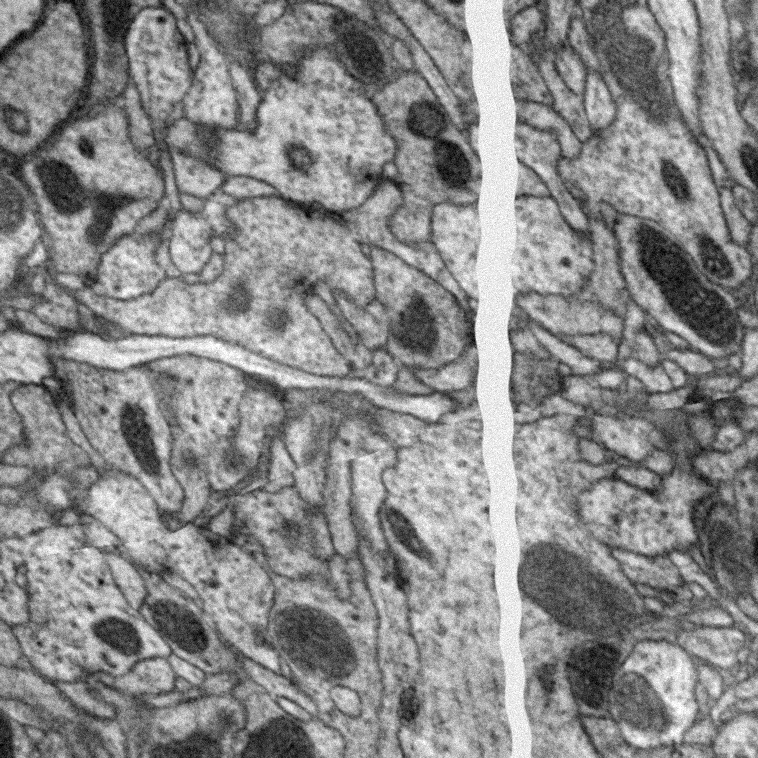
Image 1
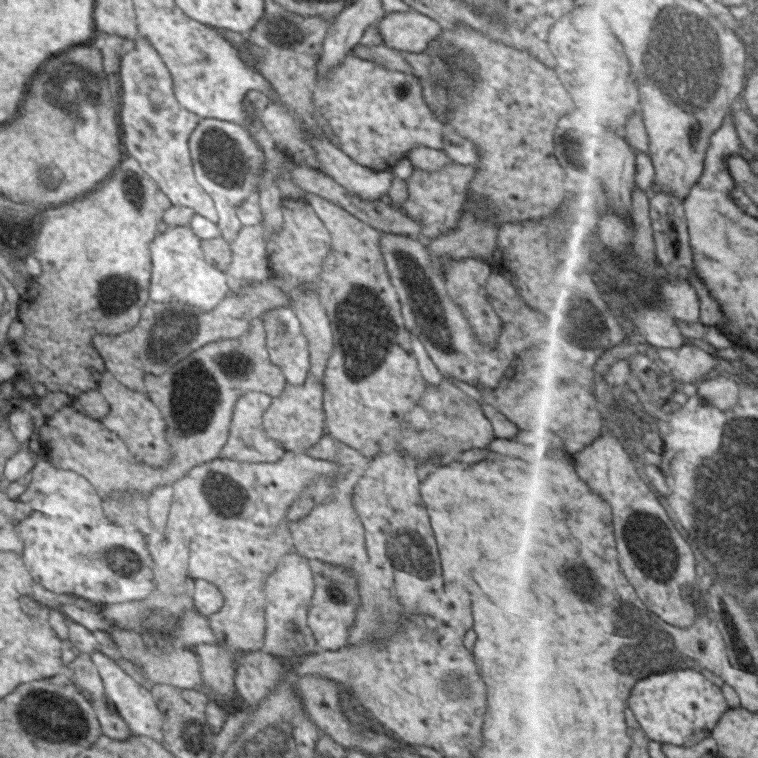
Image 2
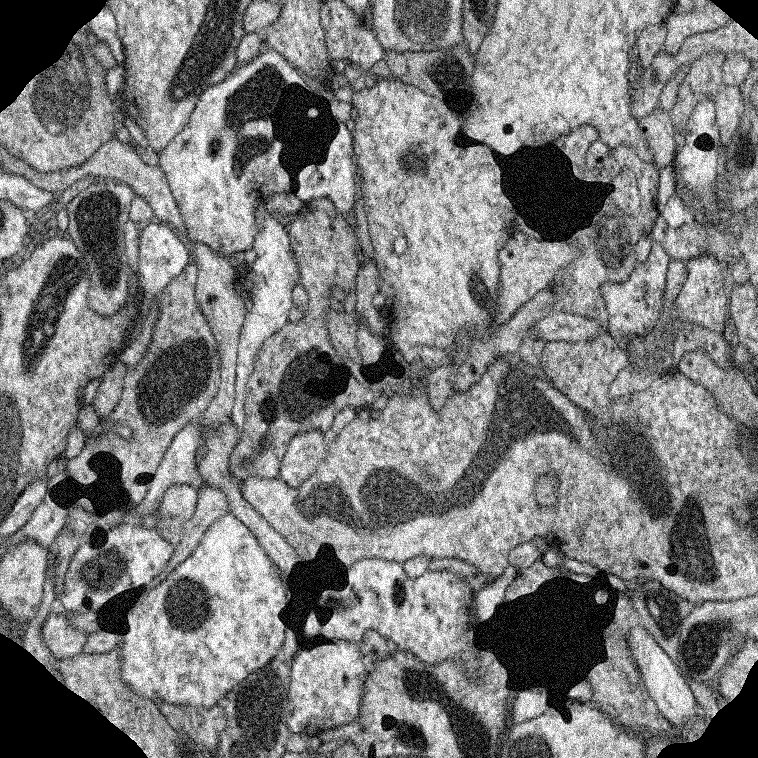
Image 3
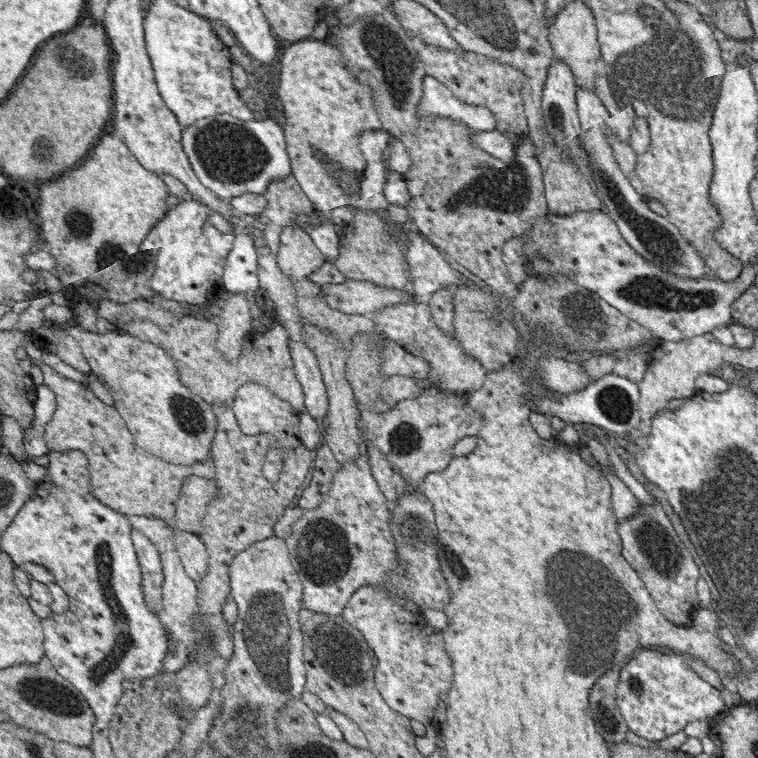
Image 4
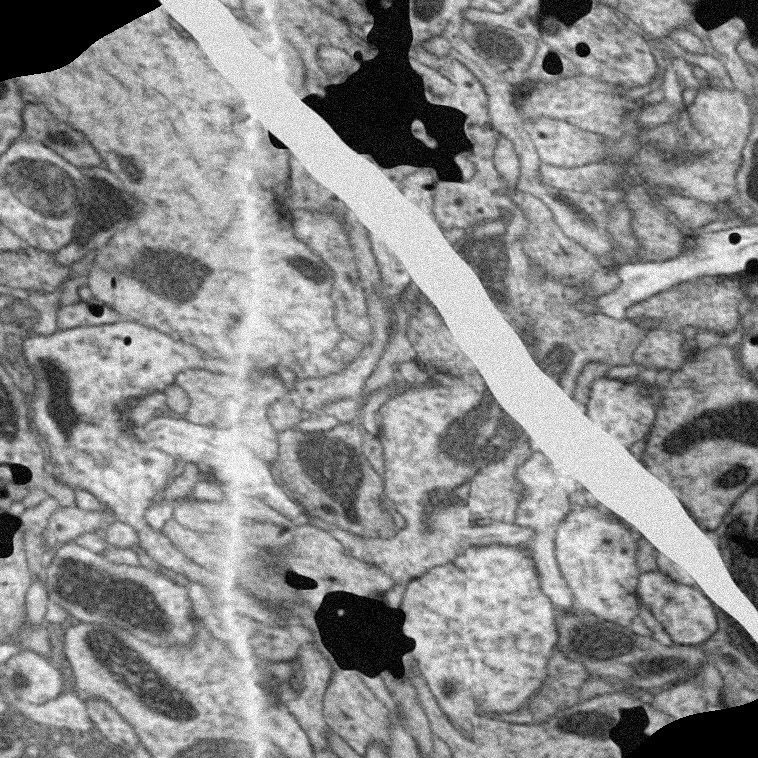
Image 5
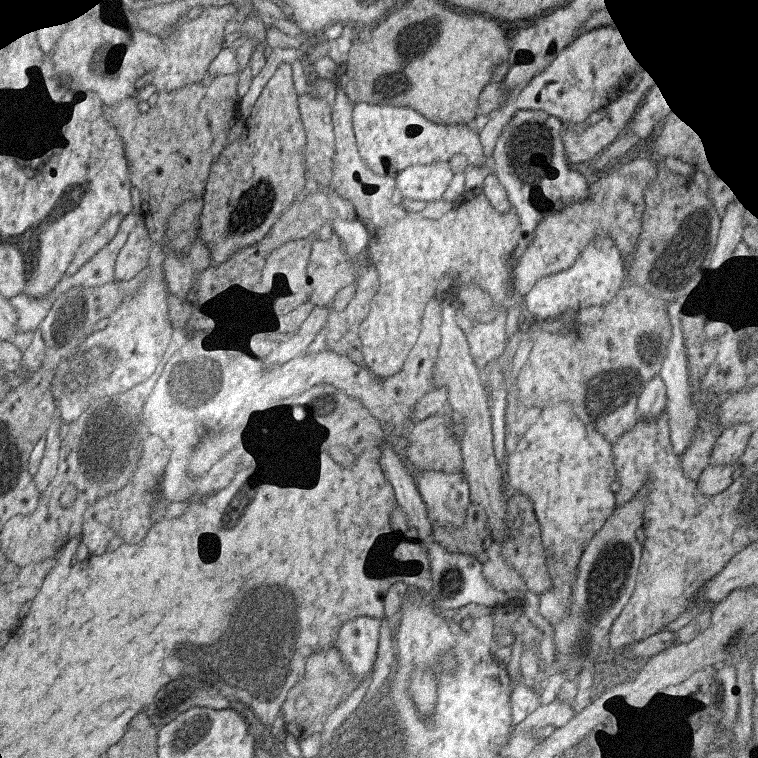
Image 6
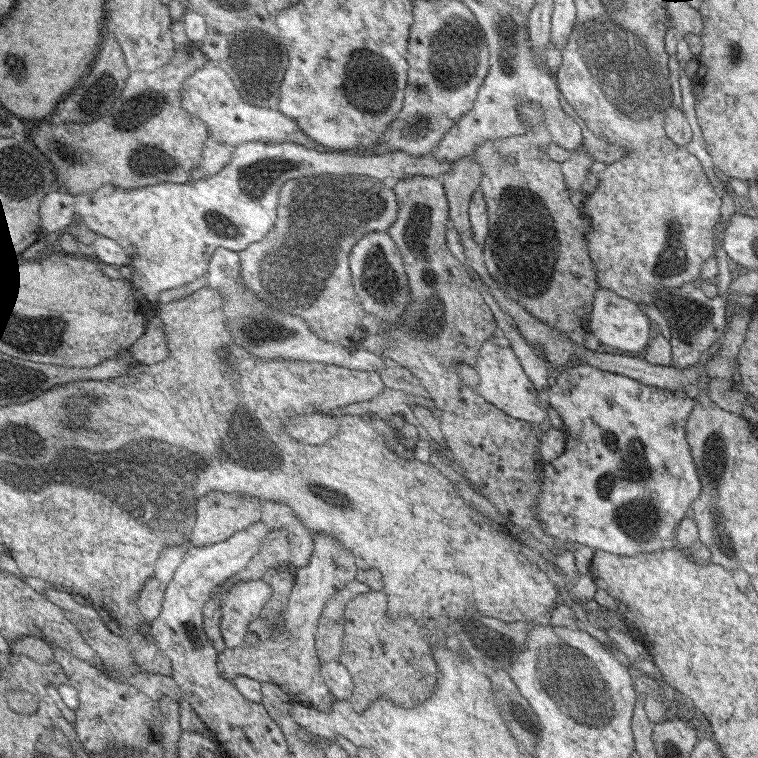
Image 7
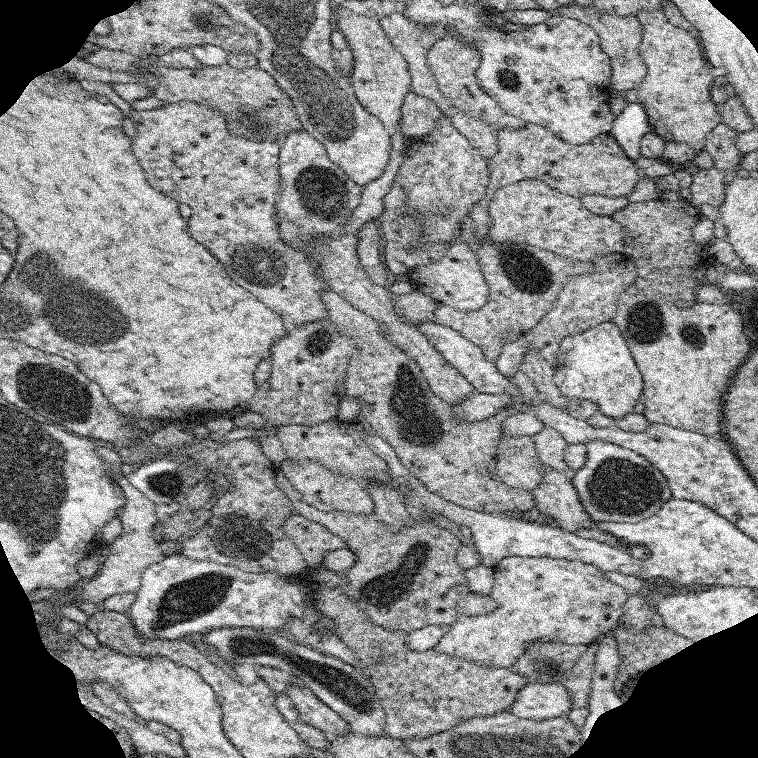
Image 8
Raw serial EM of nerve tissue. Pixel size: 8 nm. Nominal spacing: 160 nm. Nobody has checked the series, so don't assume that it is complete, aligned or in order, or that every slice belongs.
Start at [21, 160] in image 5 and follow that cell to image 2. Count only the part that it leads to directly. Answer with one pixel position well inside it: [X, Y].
[679, 707]

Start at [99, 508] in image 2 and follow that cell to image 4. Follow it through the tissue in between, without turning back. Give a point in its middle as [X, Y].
[110, 634]

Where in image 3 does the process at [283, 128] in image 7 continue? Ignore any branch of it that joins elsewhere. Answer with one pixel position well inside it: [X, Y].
[327, 677]

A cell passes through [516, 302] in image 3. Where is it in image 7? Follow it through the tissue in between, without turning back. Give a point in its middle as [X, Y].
[289, 660]

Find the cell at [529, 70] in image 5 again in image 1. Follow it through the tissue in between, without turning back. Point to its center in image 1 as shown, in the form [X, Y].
[127, 575]

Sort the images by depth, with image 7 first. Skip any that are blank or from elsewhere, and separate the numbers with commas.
7, 3, 5, 1, 6, 4, 8, 2

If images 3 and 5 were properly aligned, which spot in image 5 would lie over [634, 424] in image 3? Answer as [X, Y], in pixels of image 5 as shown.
[554, 145]

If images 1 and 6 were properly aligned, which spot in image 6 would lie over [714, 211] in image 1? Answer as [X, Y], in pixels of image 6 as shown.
[675, 605]

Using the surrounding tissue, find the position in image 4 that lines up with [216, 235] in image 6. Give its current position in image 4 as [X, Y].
[190, 460]

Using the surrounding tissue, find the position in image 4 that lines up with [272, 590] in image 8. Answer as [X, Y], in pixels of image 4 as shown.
[598, 262]

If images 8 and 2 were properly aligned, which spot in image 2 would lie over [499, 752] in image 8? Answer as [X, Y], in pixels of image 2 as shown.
[478, 10]

